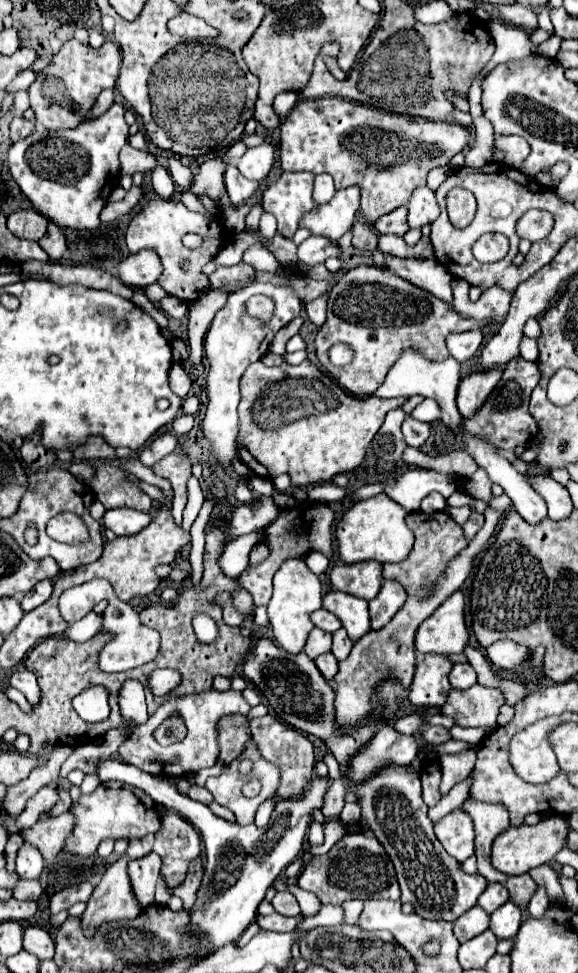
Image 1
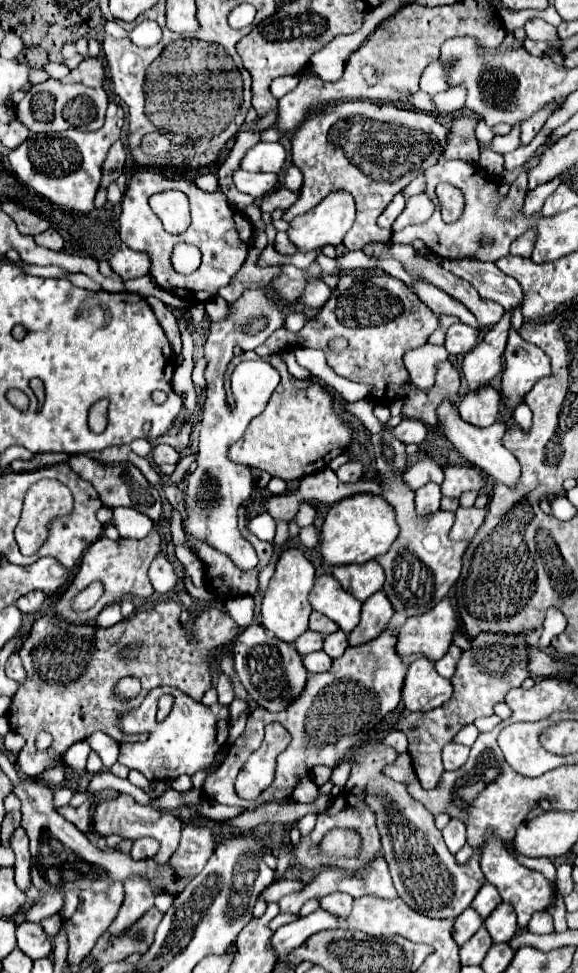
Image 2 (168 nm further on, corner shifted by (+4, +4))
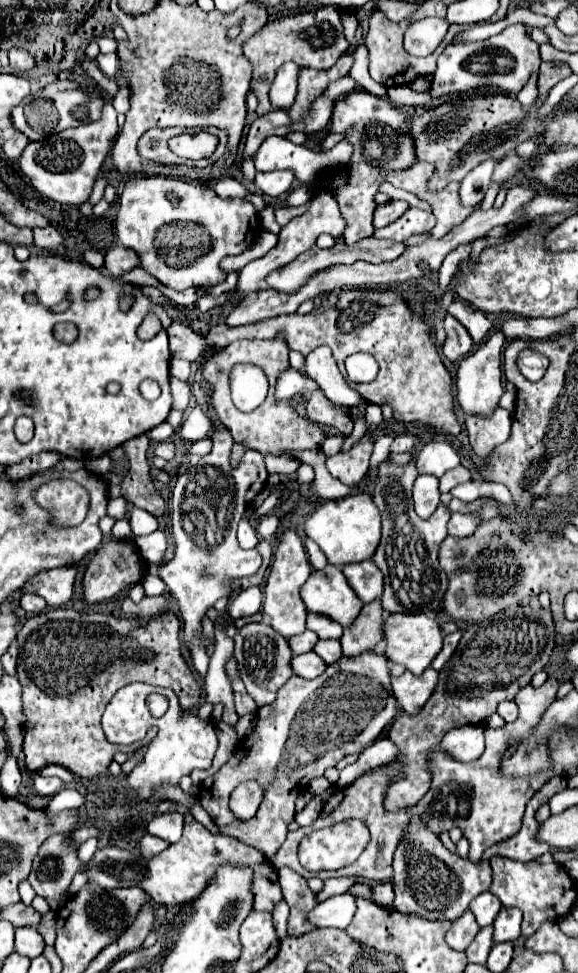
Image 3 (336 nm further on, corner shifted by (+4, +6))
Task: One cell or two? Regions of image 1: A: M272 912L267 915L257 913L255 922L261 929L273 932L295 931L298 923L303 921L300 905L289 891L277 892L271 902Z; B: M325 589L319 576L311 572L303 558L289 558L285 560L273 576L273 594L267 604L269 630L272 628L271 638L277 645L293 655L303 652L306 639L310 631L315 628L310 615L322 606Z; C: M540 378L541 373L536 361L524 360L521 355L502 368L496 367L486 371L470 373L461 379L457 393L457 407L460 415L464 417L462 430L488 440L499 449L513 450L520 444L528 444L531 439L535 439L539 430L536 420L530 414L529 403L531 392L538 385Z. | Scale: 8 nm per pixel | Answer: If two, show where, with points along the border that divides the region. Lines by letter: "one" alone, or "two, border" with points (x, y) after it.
A: two, border (272, 911), (274, 910), (289, 916), (300, 914)
B: one
C: two, border (502, 368), (499, 380), (479, 409), (472, 415), (464, 417)

